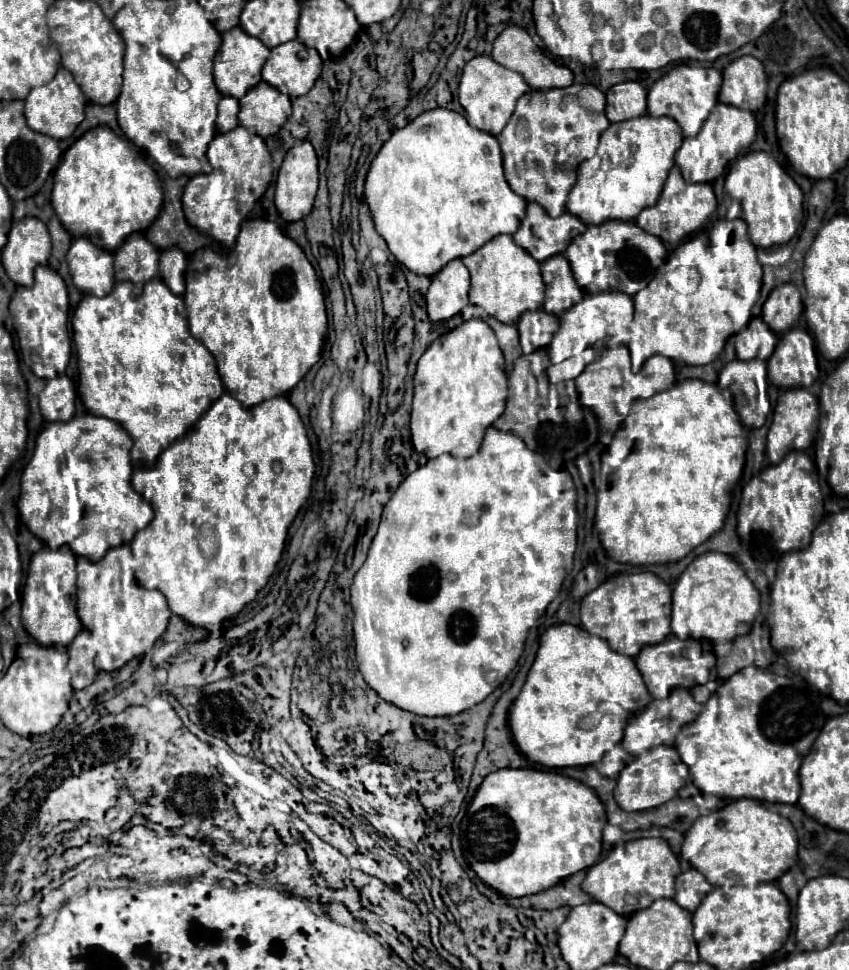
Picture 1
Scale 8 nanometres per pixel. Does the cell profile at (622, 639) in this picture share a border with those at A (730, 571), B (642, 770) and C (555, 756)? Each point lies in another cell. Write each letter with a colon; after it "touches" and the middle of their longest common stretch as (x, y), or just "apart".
A: touches (671, 609)
B: apart
C: touches (607, 643)

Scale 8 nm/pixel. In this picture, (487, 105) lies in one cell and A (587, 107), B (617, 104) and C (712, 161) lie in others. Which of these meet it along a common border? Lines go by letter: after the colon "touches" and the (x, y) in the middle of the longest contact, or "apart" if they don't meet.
A: touches (512, 113)
B: apart
C: apart

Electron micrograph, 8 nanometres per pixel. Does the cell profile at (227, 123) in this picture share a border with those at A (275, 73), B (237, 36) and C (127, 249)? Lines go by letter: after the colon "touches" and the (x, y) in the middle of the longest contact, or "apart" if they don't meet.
A: apart
B: touches (231, 96)
C: apart

